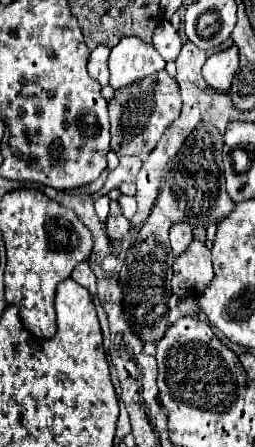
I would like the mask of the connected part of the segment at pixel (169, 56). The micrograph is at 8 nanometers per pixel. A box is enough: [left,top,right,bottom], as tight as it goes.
[153,21,181,61]

